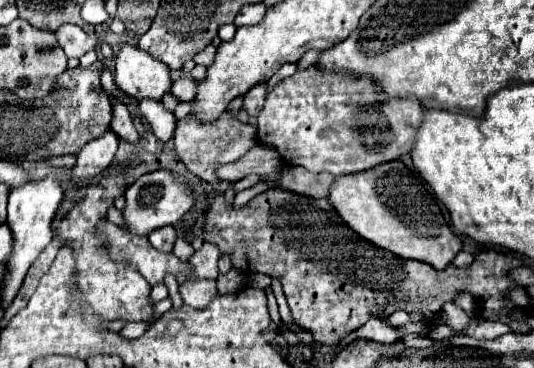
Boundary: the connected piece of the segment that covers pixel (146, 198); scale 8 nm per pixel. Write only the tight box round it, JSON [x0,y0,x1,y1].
[122,169,196,235]

